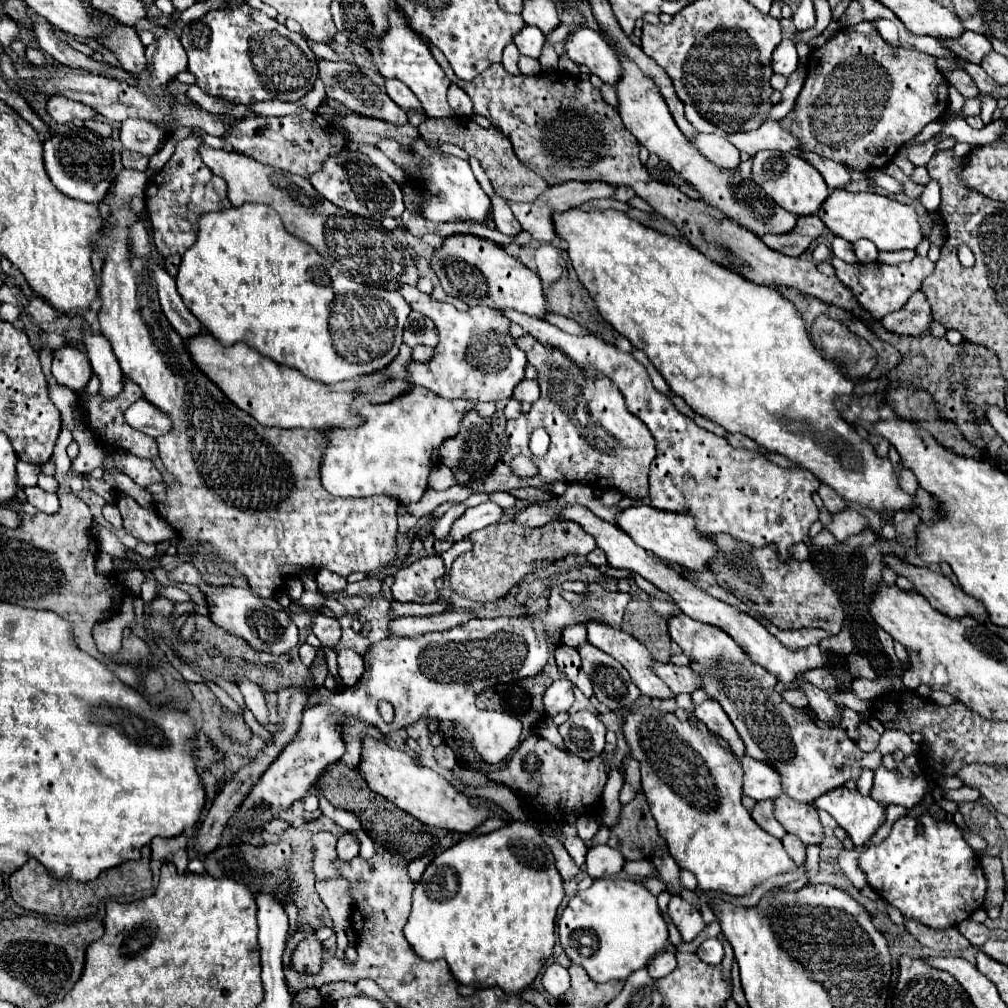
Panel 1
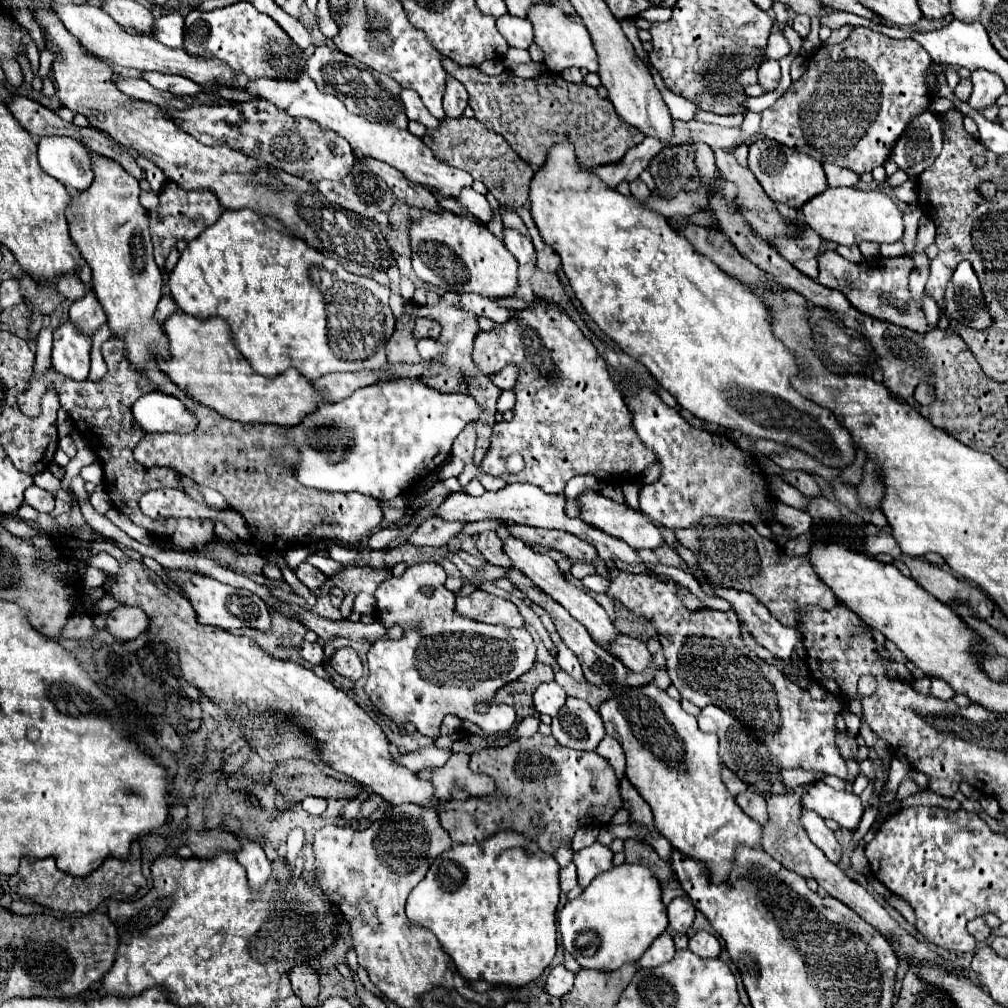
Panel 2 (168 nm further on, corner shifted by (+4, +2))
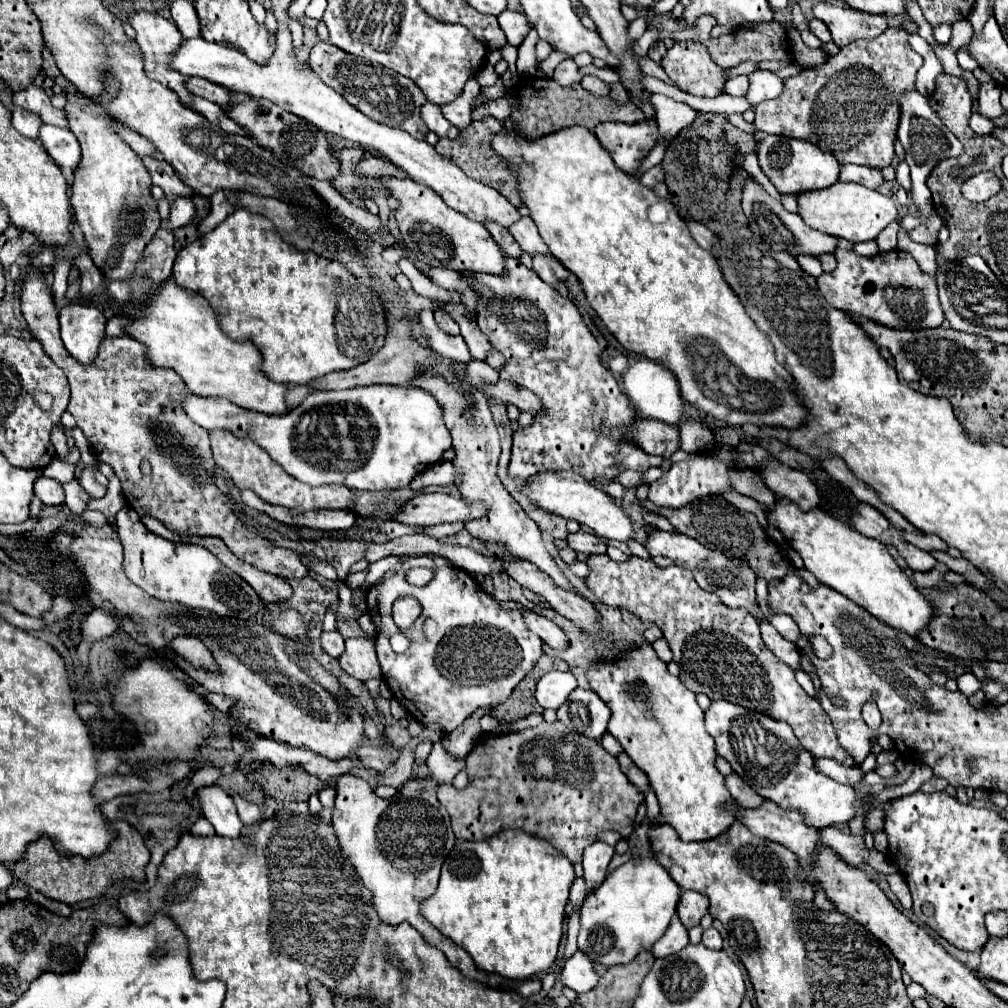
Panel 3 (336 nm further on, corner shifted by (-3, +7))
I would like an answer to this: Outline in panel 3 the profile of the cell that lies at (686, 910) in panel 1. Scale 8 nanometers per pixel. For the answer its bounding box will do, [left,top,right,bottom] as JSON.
[678,890,708,928]

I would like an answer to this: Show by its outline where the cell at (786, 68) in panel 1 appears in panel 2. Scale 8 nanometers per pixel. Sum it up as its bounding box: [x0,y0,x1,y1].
[759,59,781,91]

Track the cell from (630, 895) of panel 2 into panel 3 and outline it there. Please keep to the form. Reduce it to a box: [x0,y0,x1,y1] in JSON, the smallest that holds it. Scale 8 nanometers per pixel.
[578,858,680,966]

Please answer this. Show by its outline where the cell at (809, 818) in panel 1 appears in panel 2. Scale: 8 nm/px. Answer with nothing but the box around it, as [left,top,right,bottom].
[801,807,841,863]

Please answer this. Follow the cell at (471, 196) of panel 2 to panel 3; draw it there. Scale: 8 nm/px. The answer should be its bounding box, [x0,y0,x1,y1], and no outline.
[508,218,550,256]

